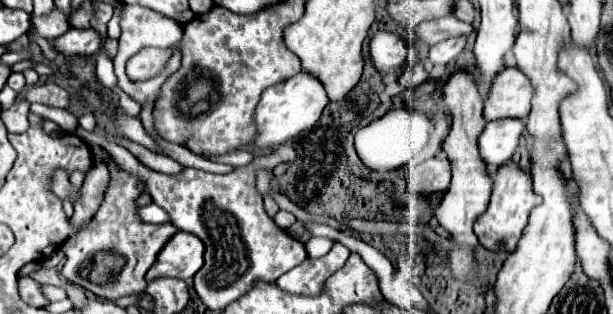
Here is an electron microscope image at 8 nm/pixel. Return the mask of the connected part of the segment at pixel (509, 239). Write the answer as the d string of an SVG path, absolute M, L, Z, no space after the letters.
M515 163L499 167L495 173L491 173L491 177L493 177L491 201L489 201L487 211L475 223L475 235L479 237L479 243L485 249L511 253L515 249L515 245L517 245L523 229L527 227L529 213L537 205L539 197L531 189L531 175L525 173L525 171L521 171L519 165L515 165Z

